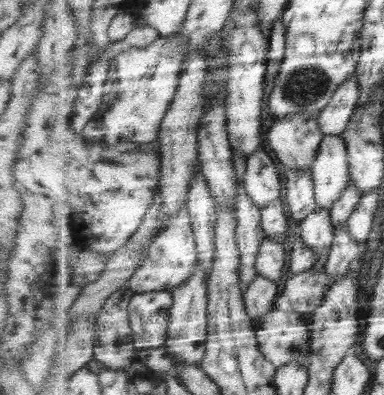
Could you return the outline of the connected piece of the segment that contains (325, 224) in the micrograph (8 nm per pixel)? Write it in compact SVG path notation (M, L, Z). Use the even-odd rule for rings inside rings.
M319 206L301 223L301 238L319 253L319 262L311 269L321 271L329 262L336 235L331 212L331 207Z

